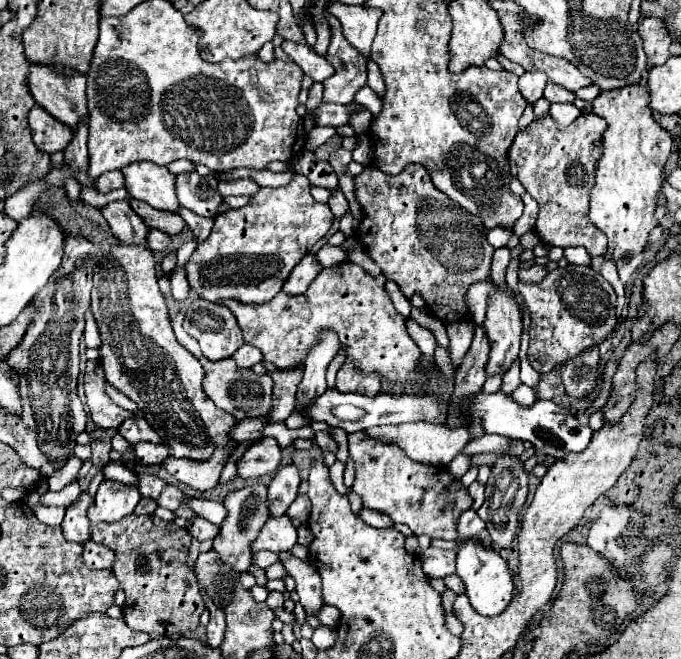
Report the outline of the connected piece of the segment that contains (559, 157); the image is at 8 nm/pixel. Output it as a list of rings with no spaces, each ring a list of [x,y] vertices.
[[[581,114],[573,126],[557,126],[557,122],[547,116],[533,120],[523,134],[517,134],[509,148],[509,160],[519,168],[519,182],[539,204],[535,234],[549,246],[583,246],[589,256],[605,256],[607,252],[605,234],[593,228],[587,216],[589,192],[595,184],[595,164],[601,158],[605,128],[607,122],[597,114]]]

